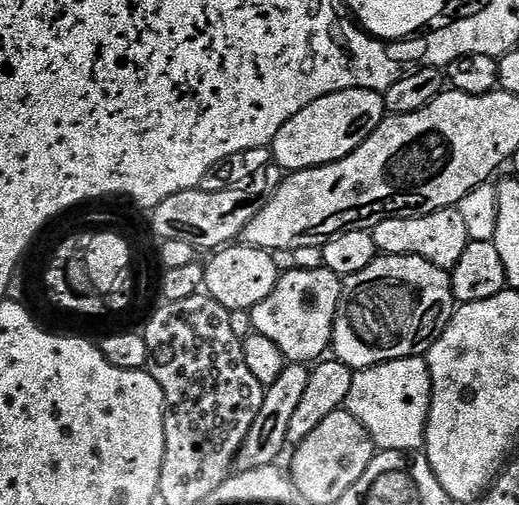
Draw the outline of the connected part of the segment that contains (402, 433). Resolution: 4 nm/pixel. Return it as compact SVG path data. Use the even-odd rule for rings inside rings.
M421 357L396 359L356 372L345 407L367 429L374 448L417 453L425 446L425 426L432 396L433 382L428 362Z

